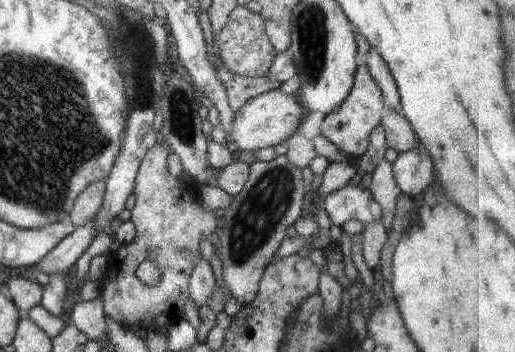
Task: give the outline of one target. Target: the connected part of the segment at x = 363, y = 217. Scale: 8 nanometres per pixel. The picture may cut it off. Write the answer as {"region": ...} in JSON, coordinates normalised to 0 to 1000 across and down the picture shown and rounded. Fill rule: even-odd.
{"region":[[[676,517],[664,540],[647,545],[625,568],[625,582],[641,616],[643,636],[664,645],[664,639],[678,625],[697,625],[711,639],[720,639],[730,628],[742,625],[744,602],[740,585],[722,563],[720,545],[715,537],[699,540],[697,528],[691,528],[695,534],[678,534],[683,528],[687,526]]]}

